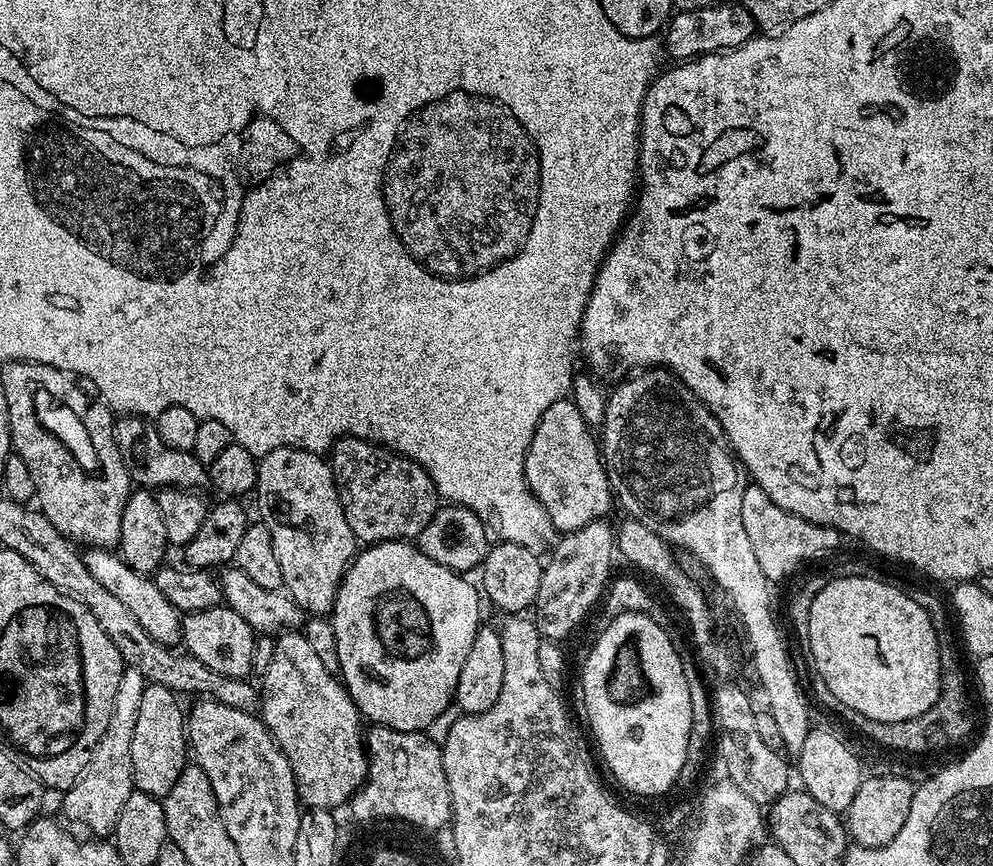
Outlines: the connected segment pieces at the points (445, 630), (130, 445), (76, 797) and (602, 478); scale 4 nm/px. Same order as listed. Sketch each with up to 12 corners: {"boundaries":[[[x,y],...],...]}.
{"boundaries":[[[419,546],[357,551],[330,627],[381,725],[461,704],[482,596]],[[151,419],[112,425],[133,485],[200,490],[205,464],[170,450]],[[125,675],[110,730],[59,797],[84,832],[115,837],[134,782],[138,706],[149,681]],[[572,398],[524,473],[557,533],[625,527],[600,433]]]}

